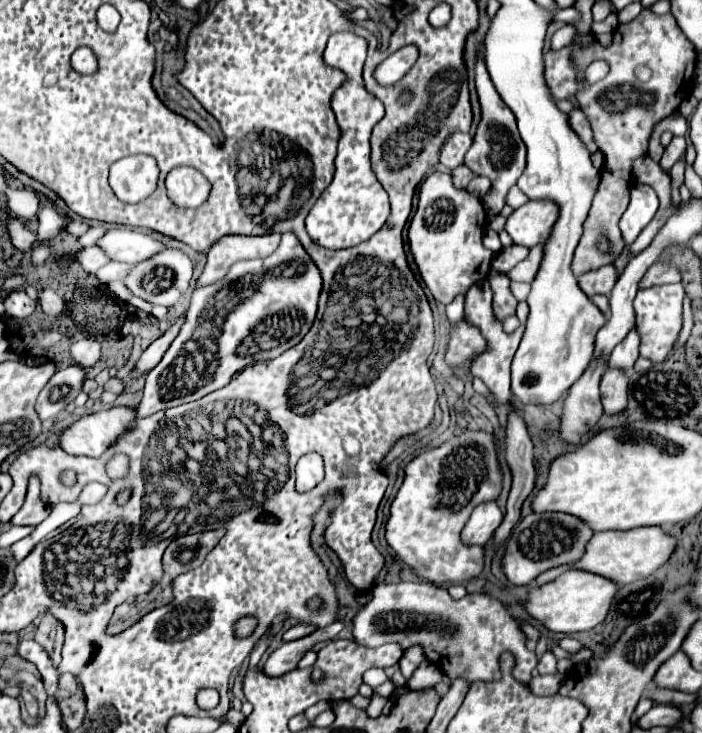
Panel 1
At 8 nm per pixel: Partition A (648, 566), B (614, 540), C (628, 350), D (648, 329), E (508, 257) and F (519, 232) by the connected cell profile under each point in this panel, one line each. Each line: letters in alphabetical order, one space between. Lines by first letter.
A B
C
D
E
F

